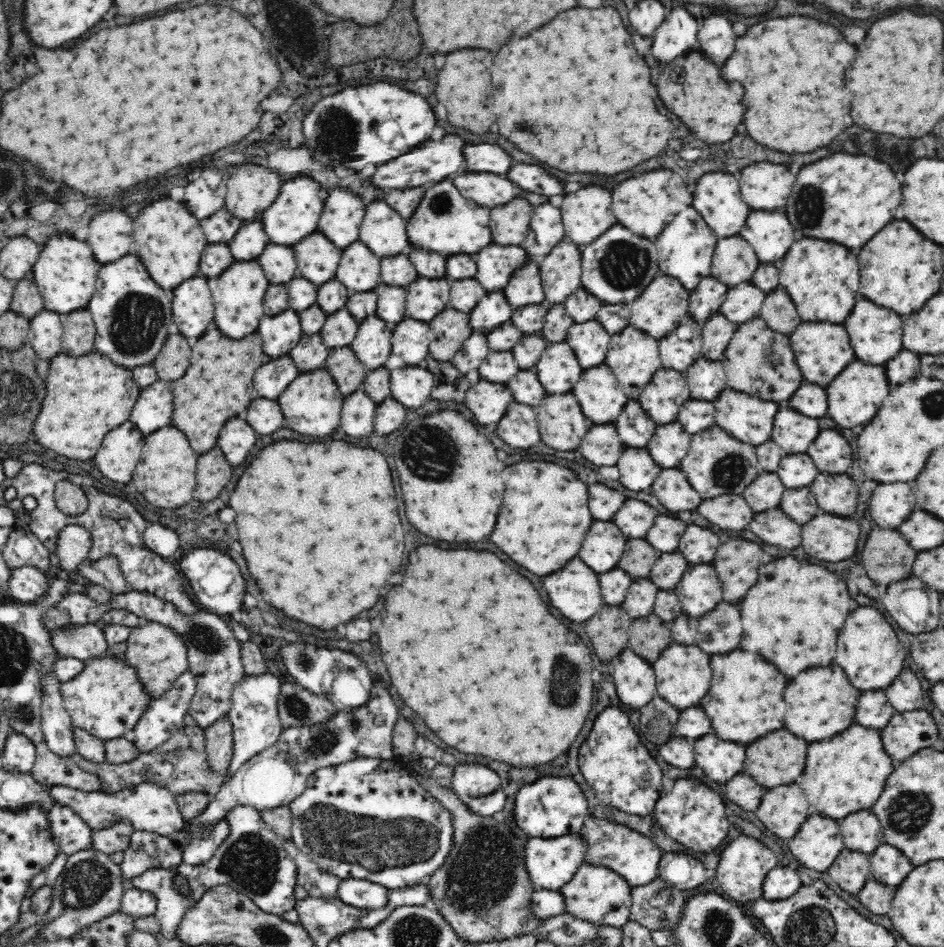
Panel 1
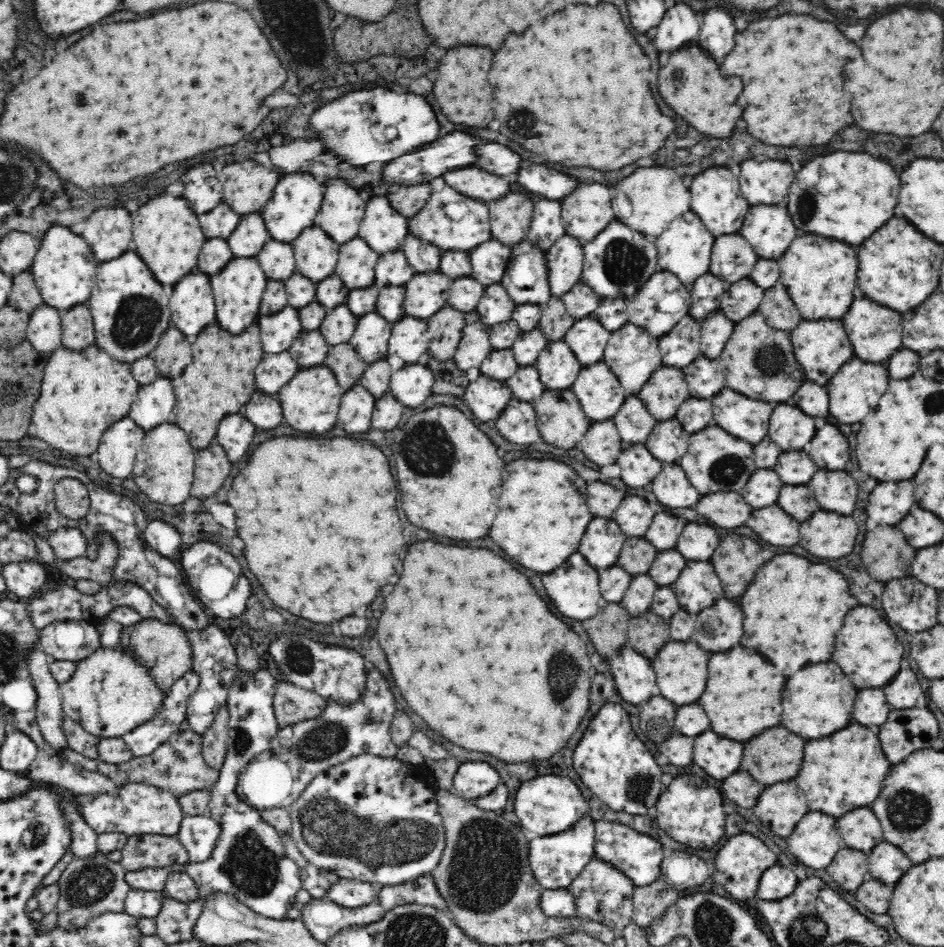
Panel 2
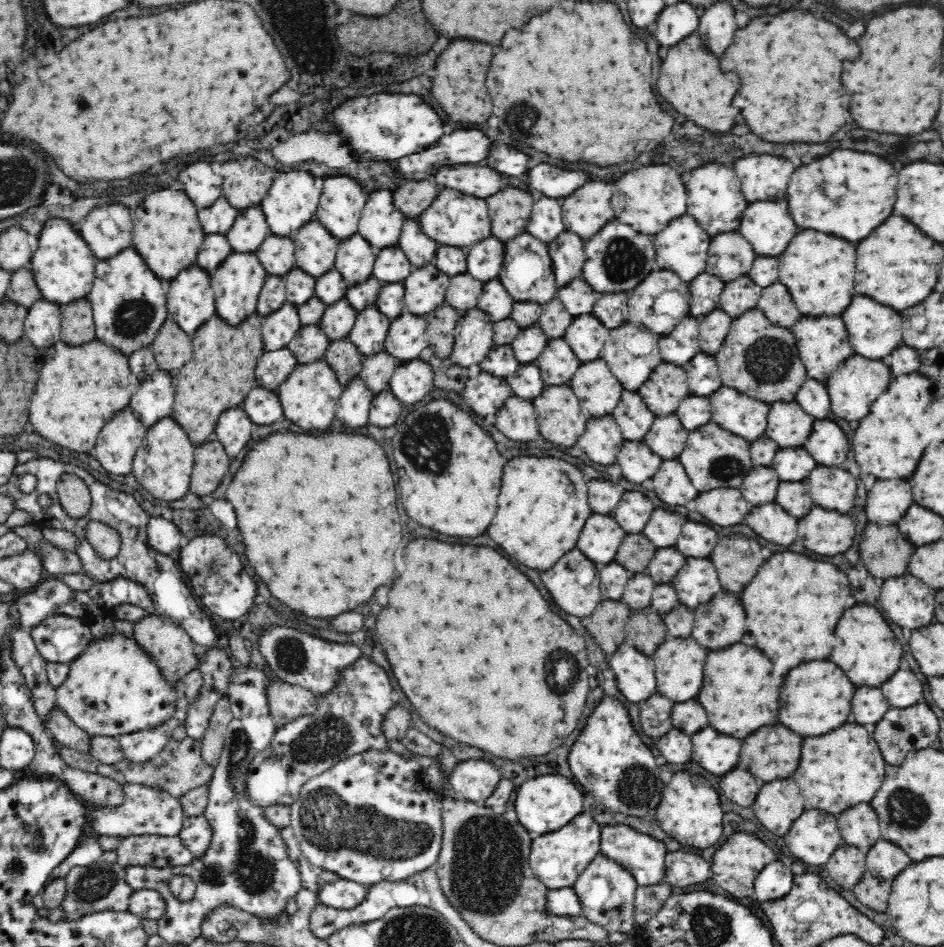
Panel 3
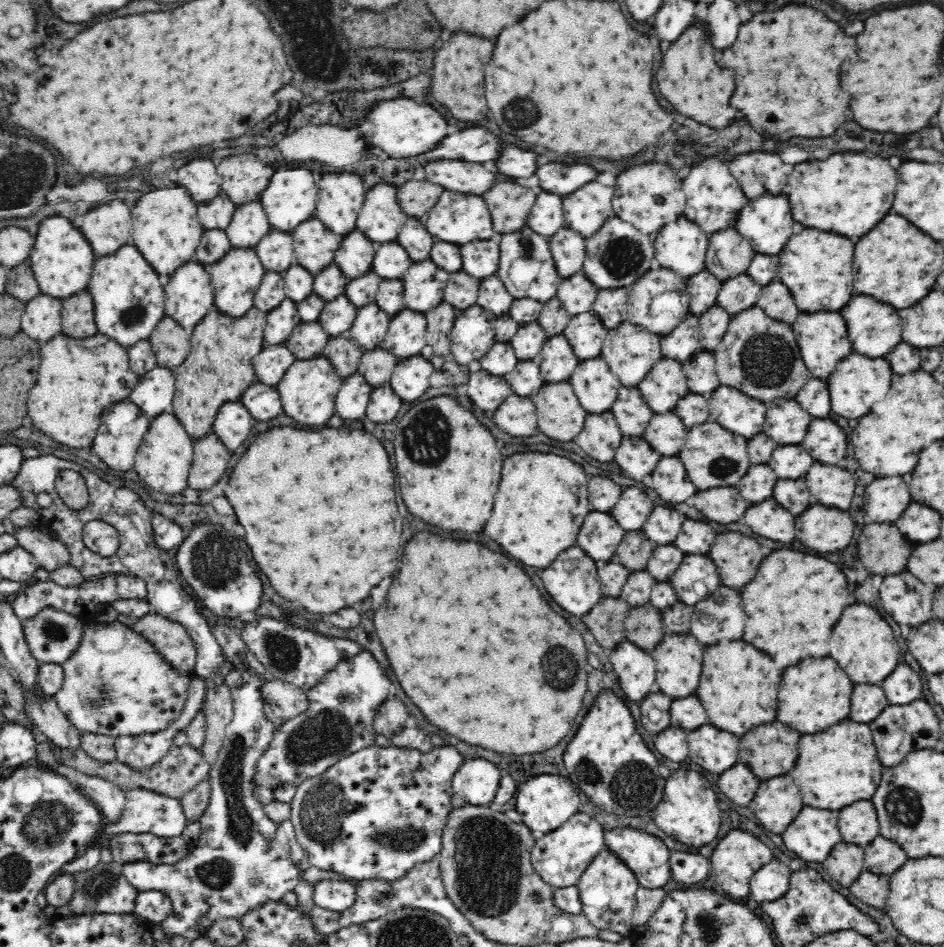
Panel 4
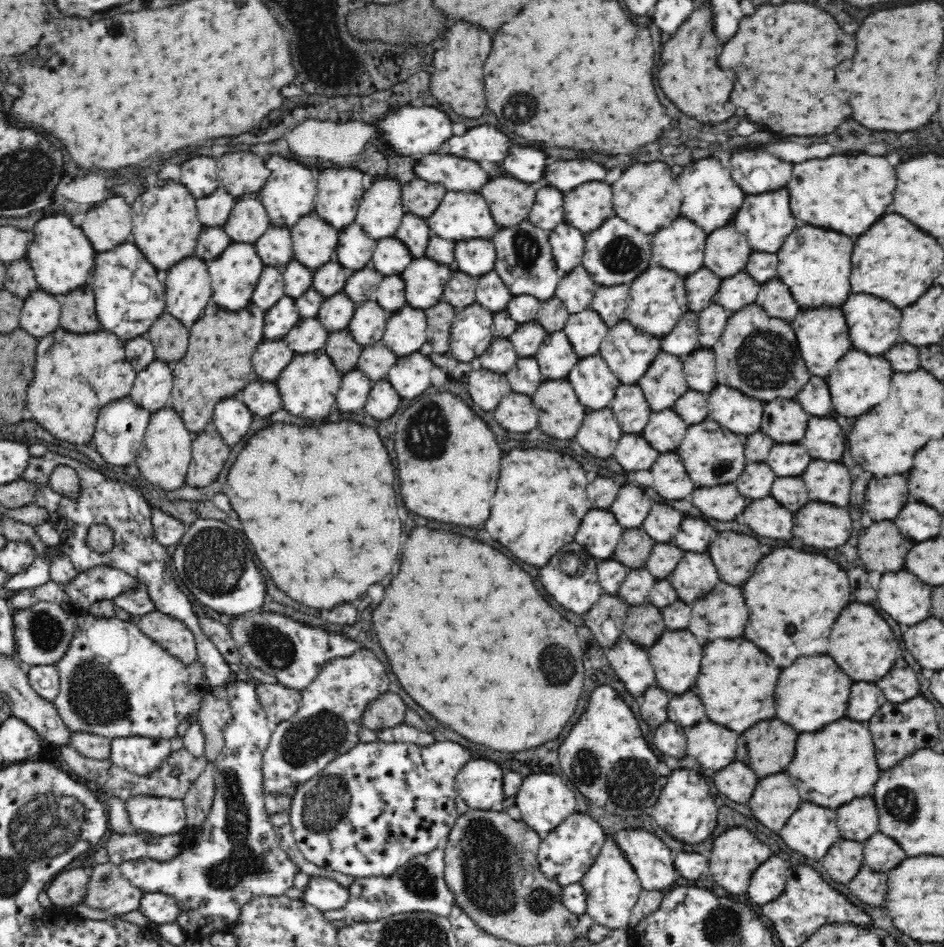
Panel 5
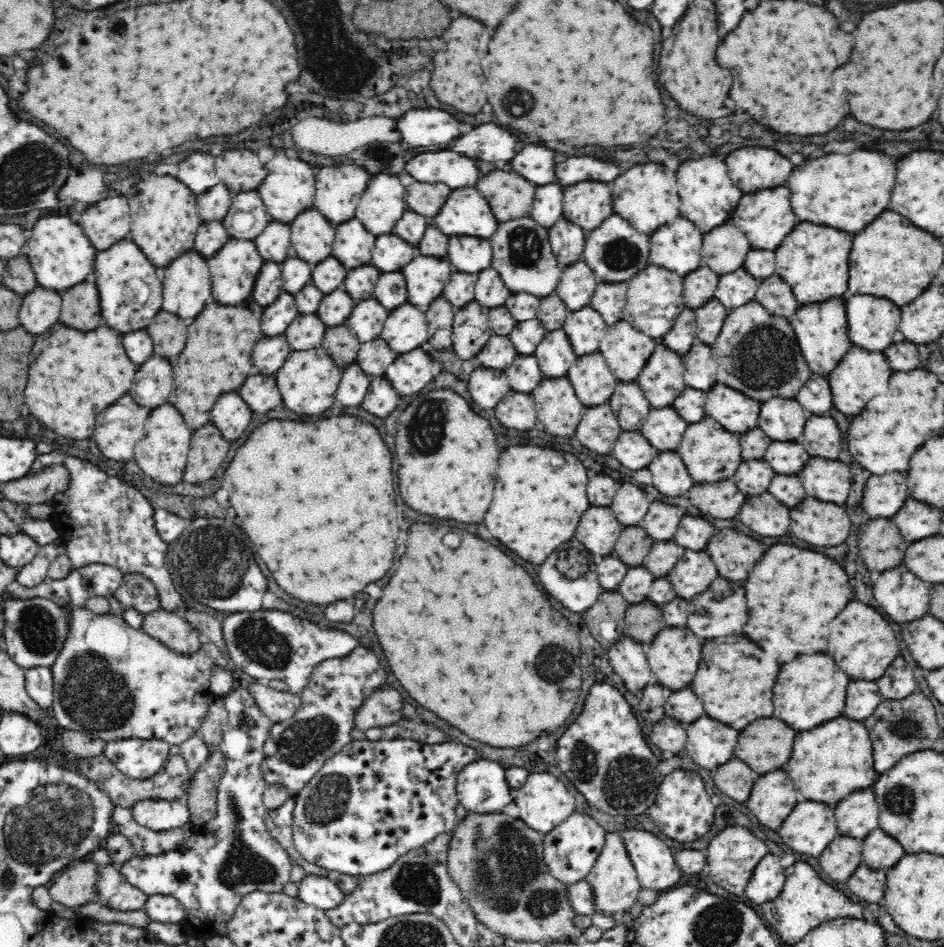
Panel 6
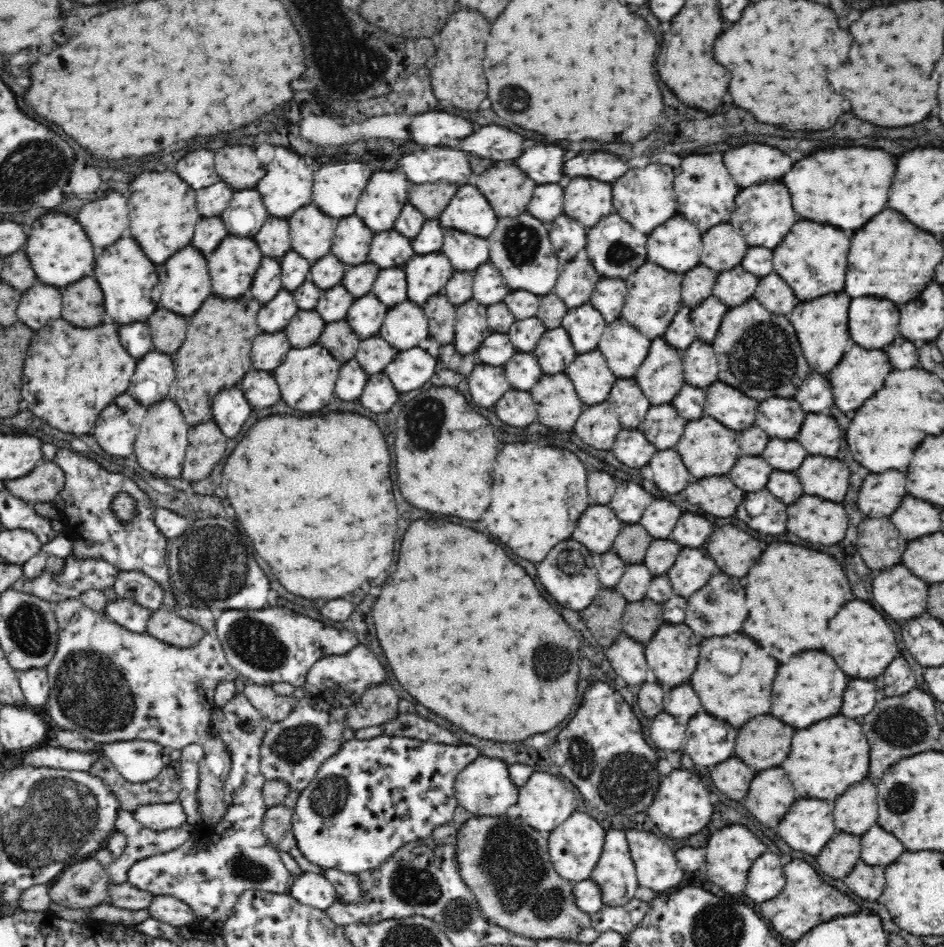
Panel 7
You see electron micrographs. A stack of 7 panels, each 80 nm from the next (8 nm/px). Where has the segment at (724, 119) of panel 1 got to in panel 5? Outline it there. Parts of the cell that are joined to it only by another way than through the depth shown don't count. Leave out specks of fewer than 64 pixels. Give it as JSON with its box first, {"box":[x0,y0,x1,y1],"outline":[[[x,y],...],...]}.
{"box":[658,6,736,122],"outline":[[[710,6],[696,8],[684,22],[684,26],[680,26],[680,30],[662,46],[662,76],[658,76],[658,84],[664,90],[664,94],[678,108],[682,108],[680,112],[700,122],[718,122],[718,118],[722,120],[722,116],[728,118],[730,114],[730,110],[726,110],[724,104],[730,98],[736,74],[732,70],[722,70],[718,66],[718,46],[720,44],[714,34]]]}

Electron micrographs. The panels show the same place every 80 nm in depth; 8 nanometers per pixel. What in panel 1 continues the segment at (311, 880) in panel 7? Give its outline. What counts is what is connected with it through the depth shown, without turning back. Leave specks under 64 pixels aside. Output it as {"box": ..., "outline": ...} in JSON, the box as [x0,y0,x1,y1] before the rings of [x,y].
{"box":[334,879,387,909],"outline":[[[341,879],[334,893],[344,905],[361,909],[382,908],[387,902],[387,888],[367,880]]]}

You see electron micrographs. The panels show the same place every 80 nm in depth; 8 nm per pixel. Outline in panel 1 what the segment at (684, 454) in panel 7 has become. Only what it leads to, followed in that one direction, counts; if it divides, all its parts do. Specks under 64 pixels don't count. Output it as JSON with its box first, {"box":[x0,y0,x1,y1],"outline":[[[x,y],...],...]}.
{"box":[680,426,760,498],"outline":[[[718,426],[708,428],[708,430],[692,436],[690,452],[682,460],[680,470],[686,474],[688,482],[694,486],[694,490],[702,498],[714,498],[714,496],[720,496],[720,494],[728,492],[726,490],[728,482],[736,482],[736,478],[738,478],[738,494],[742,494],[744,488],[760,474],[754,448],[737,438],[732,438],[730,434],[726,434],[726,431],[720,430]]]}

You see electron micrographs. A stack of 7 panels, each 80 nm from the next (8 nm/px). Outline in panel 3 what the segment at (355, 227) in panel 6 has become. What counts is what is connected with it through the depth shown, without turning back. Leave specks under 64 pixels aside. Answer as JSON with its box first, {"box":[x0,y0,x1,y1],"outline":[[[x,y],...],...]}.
{"box":[335,232,377,285],"outline":[[[357,232],[340,241],[335,258],[335,268],[350,285],[373,277],[373,264],[377,250]]]}

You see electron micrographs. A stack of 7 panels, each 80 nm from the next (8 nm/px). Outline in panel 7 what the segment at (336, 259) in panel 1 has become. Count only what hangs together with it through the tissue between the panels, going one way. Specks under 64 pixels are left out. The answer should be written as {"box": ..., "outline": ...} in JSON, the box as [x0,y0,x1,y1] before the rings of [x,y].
{"box":[287,204,337,263],"outline":[[[308,204],[287,219],[291,248],[310,263],[330,252],[337,219]]]}

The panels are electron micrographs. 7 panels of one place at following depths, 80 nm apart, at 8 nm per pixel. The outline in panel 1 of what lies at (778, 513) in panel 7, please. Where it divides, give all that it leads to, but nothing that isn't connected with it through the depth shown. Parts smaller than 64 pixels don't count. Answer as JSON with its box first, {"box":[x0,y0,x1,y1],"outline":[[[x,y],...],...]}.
{"box":[750,508,802,548],"outline":[[[778,508],[756,514],[756,518],[752,518],[750,522],[750,530],[758,538],[762,538],[764,542],[772,546],[780,546],[780,548],[796,548],[802,536],[800,528],[802,528],[800,524],[792,522],[792,518],[788,518]]]}

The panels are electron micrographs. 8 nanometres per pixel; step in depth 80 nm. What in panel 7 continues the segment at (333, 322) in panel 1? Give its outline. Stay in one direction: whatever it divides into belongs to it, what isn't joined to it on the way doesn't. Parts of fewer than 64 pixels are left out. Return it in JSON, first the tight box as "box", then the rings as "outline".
{"box":[316,284,355,323],"outline":[[[342,284],[332,286],[328,290],[322,290],[316,311],[328,323],[336,320],[345,320],[348,308],[352,306],[355,296],[352,296]]]}

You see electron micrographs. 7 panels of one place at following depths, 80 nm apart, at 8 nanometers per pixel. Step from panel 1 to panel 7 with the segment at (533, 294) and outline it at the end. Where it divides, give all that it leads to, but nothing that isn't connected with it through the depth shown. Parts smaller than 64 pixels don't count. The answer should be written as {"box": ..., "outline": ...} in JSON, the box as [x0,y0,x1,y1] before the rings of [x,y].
{"box":[487,210,562,297],"outline":[[[527,210],[515,217],[499,218],[496,228],[487,238],[489,261],[502,275],[505,285],[515,290],[527,290],[540,297],[552,292],[562,263],[556,256],[547,226]]]}

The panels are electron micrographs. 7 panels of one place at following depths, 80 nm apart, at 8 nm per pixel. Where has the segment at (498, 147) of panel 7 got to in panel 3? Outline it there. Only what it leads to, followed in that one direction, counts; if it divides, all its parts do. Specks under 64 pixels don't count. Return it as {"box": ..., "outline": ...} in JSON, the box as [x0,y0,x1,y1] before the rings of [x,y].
{"box":[396,130,492,180],"outline":[[[456,130],[446,134],[432,148],[396,160],[400,174],[422,180],[446,164],[476,164],[490,152],[492,140],[482,130]]]}

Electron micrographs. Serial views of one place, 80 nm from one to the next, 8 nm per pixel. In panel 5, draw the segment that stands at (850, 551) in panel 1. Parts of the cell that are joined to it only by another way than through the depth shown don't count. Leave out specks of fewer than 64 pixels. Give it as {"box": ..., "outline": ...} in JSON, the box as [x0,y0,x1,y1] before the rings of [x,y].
{"box":[794,502,852,548],"outline":[[[808,502],[794,514],[794,536],[806,546],[814,548],[838,548],[846,542],[852,530],[852,520],[846,508],[824,506],[820,502]]]}

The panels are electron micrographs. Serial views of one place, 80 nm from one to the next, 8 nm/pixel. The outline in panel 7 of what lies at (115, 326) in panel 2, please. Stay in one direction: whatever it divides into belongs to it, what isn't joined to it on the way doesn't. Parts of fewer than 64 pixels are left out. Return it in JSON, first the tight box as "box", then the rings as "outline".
{"box":[96,238,162,325],"outline":[[[120,238],[120,242],[114,242],[102,250],[102,254],[96,258],[96,278],[104,295],[106,312],[117,325],[146,321],[160,306],[162,290],[156,268],[132,238]]]}

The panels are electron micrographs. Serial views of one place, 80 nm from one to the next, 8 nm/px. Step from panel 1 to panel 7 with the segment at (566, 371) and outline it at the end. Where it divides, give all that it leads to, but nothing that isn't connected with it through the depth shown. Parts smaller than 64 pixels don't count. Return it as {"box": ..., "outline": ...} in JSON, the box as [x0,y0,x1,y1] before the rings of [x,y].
{"box":[533,326,578,375],"outline":[[[562,326],[544,332],[533,353],[544,375],[564,373],[578,355],[568,331]]]}

